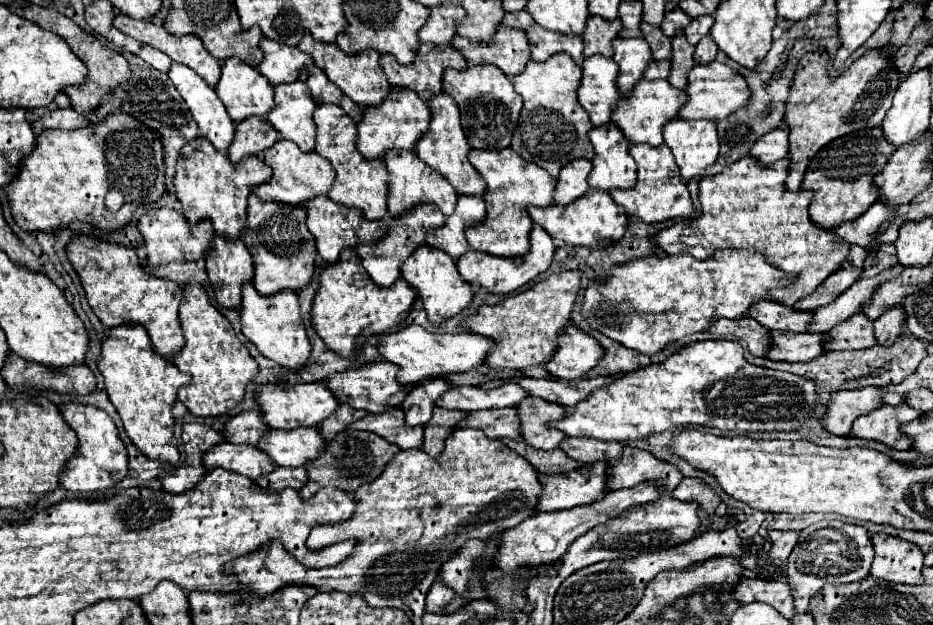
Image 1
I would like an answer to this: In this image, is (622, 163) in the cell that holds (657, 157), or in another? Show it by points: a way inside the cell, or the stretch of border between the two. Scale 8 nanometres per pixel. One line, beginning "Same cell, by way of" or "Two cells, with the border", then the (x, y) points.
Two cells, with the border (610, 192), (614, 189), (628, 190), (637, 183), (637, 167), (633, 157), (629, 154), (632, 144)

